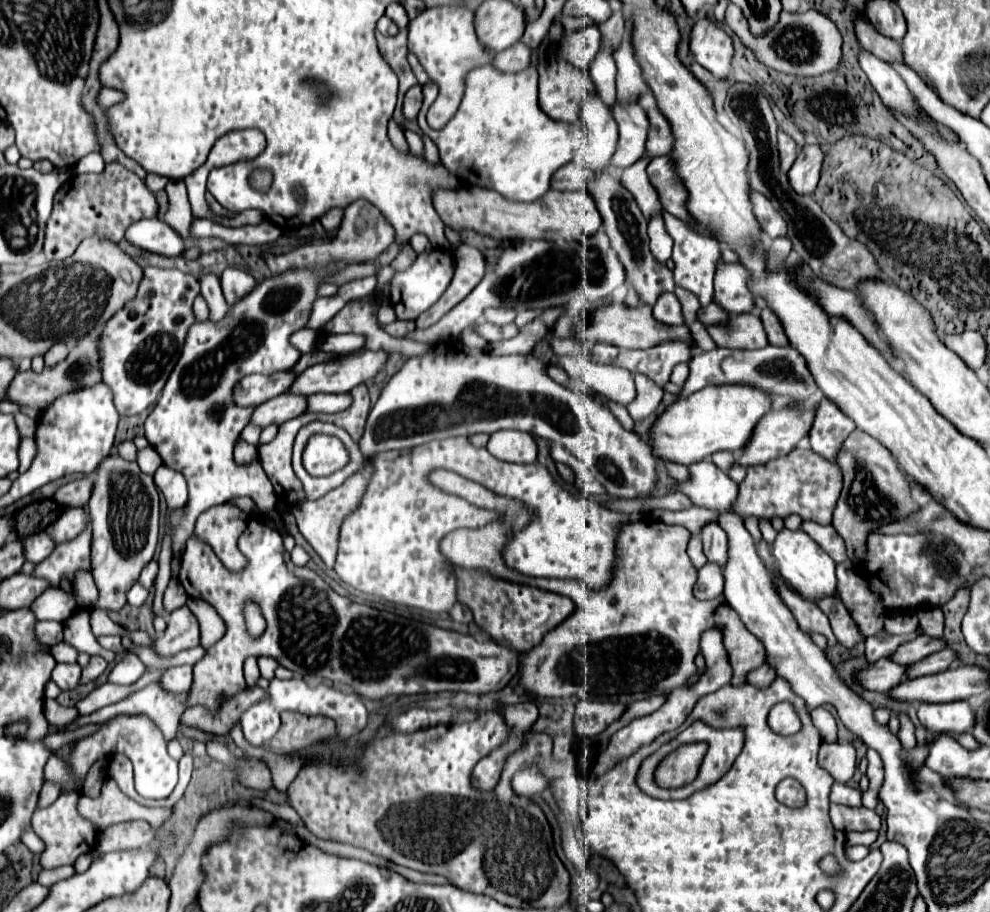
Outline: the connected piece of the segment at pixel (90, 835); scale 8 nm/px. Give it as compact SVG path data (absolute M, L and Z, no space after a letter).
M81 788L77 792L61 794L45 810L35 810L35 814L31 818L33 832L45 842L45 850L39 854L39 864L43 870L65 866L65 864L75 864L75 860L81 854L87 854L95 848L97 830L93 830L93 824L85 822L85 818L81 818L81 814L77 814L77 798L79 796L81 796Z

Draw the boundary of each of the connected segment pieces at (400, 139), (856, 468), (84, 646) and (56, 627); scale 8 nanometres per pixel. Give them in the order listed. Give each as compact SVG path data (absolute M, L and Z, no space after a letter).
M395 118L389 120L389 138L399 150L407 150L409 148L407 142L405 142L405 136L403 136L403 128L395 122Z
M853 430L849 434L839 452L837 464L841 466L845 478L837 508L833 512L833 528L841 534L841 538L847 544L847 558L855 566L861 566L865 560L865 544L869 530L911 516L919 510L919 504L911 498L909 480L905 478L897 462L893 462L889 450L865 432Z
M89 610L75 612L69 620L65 620L65 642L75 646L79 652L87 652L91 656L101 656L107 662L113 662L115 654L97 644L91 626L89 626Z
M37 622L35 634L43 644L55 646L63 640L63 624L61 622Z

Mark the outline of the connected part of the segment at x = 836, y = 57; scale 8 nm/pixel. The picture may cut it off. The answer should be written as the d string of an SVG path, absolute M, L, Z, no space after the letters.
M729 4L725 22L739 36L743 46L747 46L761 64L765 64L767 68L771 68L775 72L783 72L783 74L791 74L791 76L799 76L799 78L821 76L821 74L837 70L843 60L841 32L837 30L835 22L829 16L825 16L813 8L805 10L805 12L785 12L783 10L777 24L771 30L767 30L763 36L755 36L749 30L747 18L743 16L741 8L735 4Z

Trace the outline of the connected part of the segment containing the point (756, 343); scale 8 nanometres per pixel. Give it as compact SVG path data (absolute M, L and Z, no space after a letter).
M757 314L731 316L729 326L707 326L715 344L721 348L765 348L767 334Z

